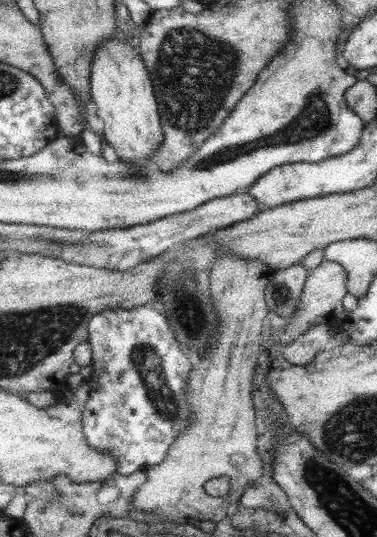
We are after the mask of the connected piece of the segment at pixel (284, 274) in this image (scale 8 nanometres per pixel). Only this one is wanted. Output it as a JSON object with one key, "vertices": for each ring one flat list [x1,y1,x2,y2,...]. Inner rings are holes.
{"vertices":[[301,262,271,271,264,288,269,311,283,318,291,317,297,308,306,274]]}

